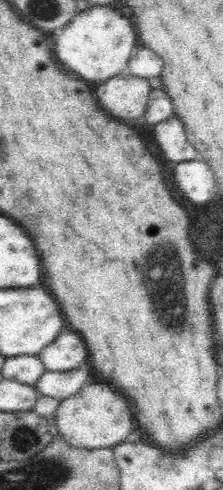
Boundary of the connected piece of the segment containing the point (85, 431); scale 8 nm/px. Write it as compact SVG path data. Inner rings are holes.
M91 383L80 388L77 394L59 401L54 416L59 436L76 450L113 448L123 443L130 432L137 428L131 401L107 383Z

